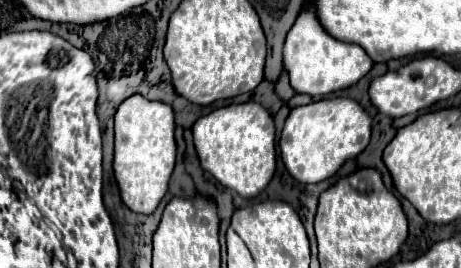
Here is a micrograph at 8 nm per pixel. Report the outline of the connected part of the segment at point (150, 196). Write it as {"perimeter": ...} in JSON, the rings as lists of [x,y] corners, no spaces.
{"perimeter":[[[131,95],[115,113],[115,179],[123,203],[135,213],[153,213],[167,193],[167,183],[177,159],[173,109],[161,101],[149,101],[143,95]]]}

